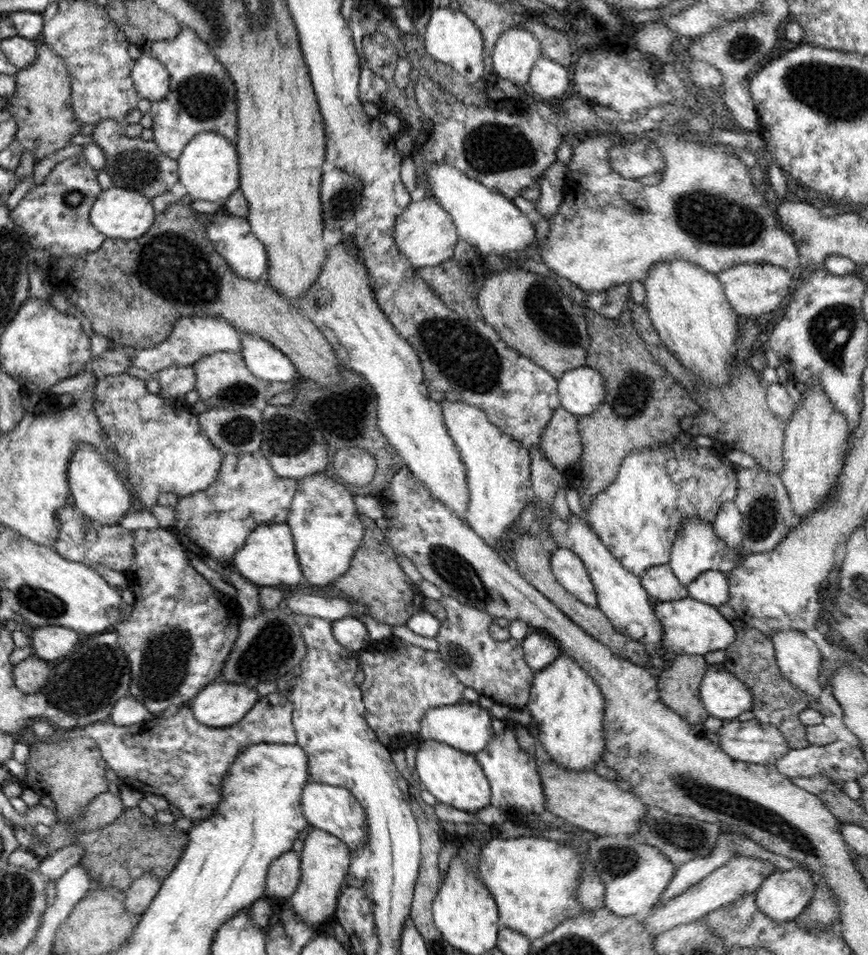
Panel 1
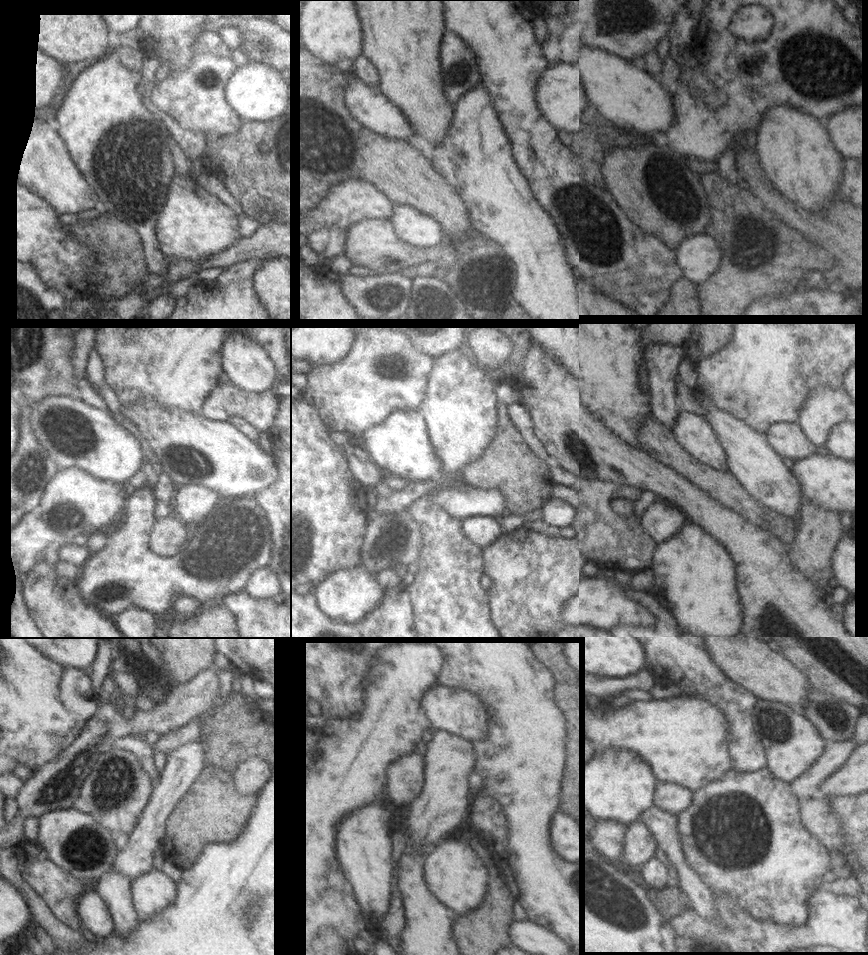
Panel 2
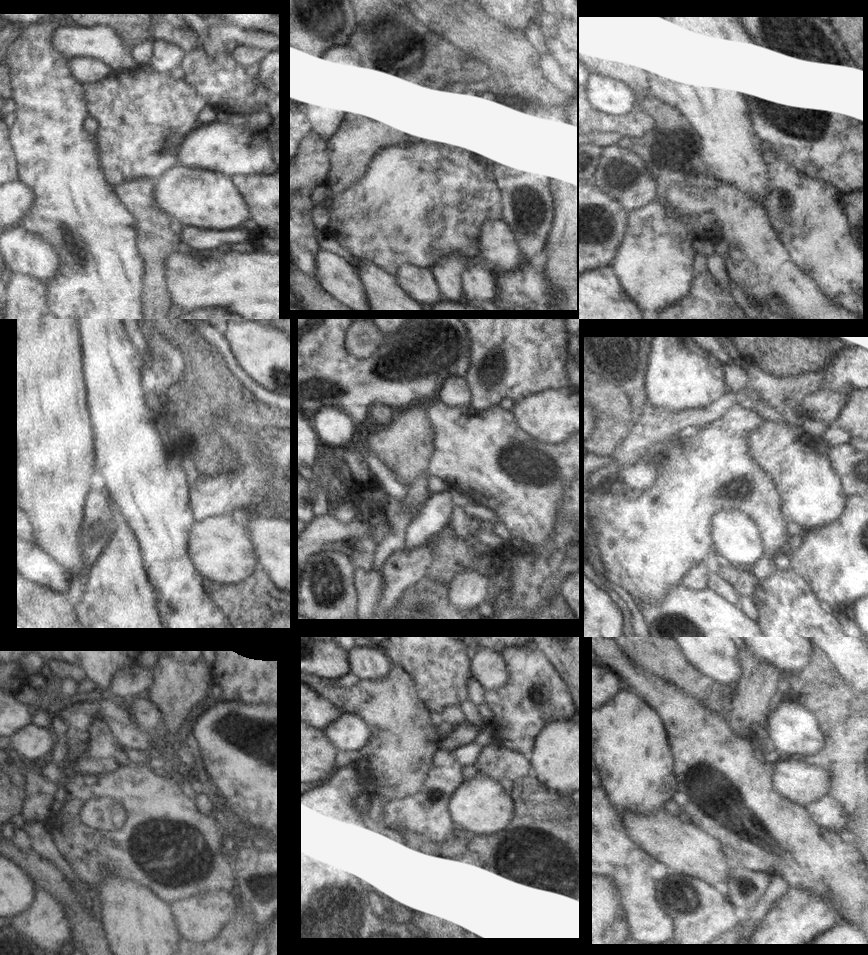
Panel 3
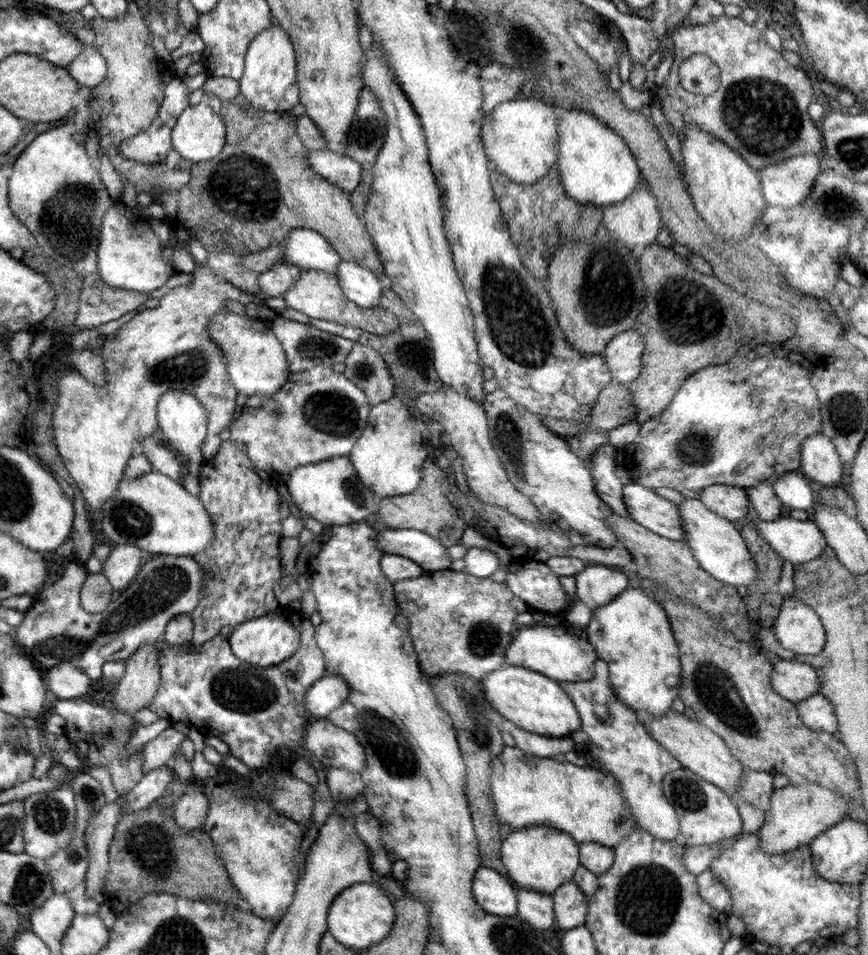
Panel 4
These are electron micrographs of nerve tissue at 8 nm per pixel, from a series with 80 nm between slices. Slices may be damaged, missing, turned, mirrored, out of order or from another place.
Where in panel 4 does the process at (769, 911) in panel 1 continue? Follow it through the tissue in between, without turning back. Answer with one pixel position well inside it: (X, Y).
(842, 854)

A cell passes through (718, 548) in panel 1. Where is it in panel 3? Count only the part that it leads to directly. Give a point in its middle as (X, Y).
(447, 273)

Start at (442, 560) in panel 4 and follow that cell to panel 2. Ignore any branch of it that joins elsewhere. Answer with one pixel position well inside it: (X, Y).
(461, 504)

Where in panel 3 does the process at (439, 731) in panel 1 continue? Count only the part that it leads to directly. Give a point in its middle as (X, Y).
(234, 151)

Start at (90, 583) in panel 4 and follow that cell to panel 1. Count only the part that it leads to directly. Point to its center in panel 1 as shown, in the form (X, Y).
(31, 674)

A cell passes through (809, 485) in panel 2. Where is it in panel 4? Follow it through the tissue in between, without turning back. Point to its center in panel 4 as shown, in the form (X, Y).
(799, 542)

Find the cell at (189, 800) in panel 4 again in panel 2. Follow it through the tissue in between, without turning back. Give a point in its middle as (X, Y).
(254, 775)

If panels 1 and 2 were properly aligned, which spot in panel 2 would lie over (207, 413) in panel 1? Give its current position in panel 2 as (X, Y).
(353, 280)

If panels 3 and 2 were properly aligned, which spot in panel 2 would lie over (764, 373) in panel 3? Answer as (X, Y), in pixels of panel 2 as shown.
(276, 220)

